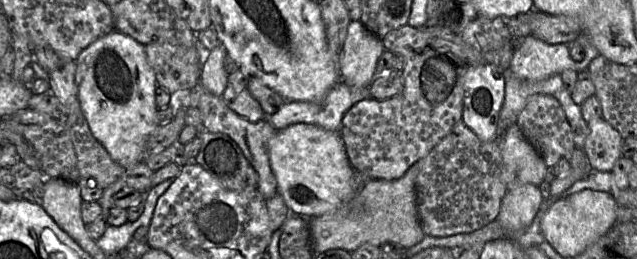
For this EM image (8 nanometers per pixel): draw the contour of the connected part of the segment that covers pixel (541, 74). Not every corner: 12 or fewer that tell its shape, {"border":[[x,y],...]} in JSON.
{"border":[[587,35],[576,41],[581,62],[567,44],[533,36],[516,38],[509,69],[530,82],[587,70],[599,52]]}

